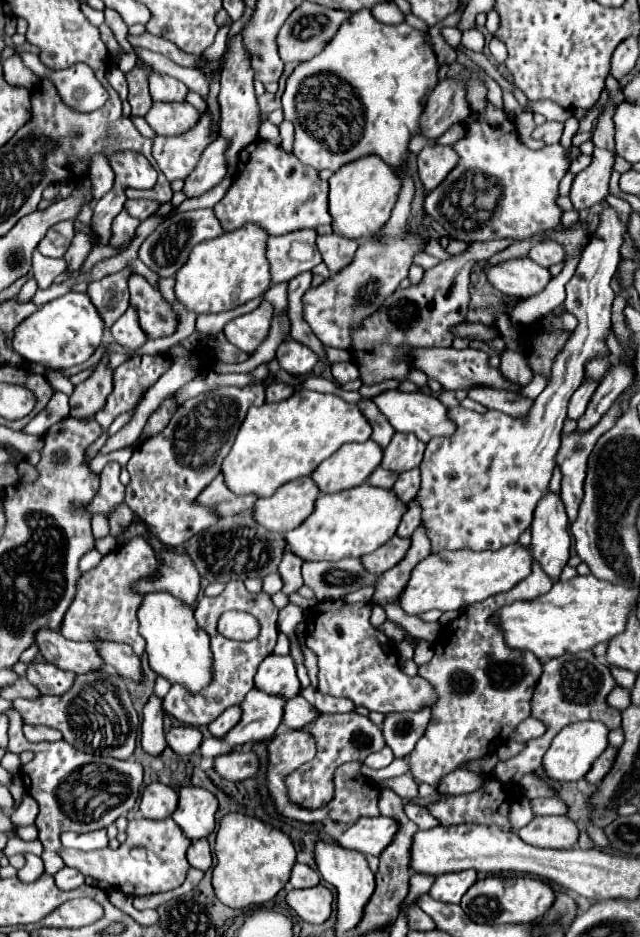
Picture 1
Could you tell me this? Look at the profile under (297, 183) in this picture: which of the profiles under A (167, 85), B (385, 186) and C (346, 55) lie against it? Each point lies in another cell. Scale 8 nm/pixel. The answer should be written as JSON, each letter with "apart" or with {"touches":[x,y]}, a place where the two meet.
{"A":"apart","B":{"touches":[327,202]},"C":{"touches":[304,163]}}

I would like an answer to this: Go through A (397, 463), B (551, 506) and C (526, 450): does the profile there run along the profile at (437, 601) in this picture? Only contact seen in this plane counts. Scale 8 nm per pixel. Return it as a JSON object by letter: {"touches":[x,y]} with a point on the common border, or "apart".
{"A":"apart","B":{"touches":[532,553]},"C":{"touches":[472,549]}}

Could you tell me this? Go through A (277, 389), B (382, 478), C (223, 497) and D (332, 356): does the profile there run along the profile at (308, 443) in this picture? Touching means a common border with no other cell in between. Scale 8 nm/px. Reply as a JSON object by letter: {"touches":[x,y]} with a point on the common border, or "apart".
{"A":{"touches":[280,400]},"B":"apart","C":{"touches":[233,490]},"D":"apart"}

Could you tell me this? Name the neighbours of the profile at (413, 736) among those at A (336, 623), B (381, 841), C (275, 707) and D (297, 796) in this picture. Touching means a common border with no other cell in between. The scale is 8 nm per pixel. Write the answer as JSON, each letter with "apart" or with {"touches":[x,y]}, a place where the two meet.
{"A":{"touches":[408,711]},"B":"apart","C":"apart","D":{"touches":[383,736]}}

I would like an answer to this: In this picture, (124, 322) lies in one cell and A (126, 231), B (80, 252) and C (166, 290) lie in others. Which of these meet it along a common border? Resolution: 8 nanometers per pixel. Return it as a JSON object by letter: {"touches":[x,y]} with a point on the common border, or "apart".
{"A":"apart","B":"apart","C":"apart"}

